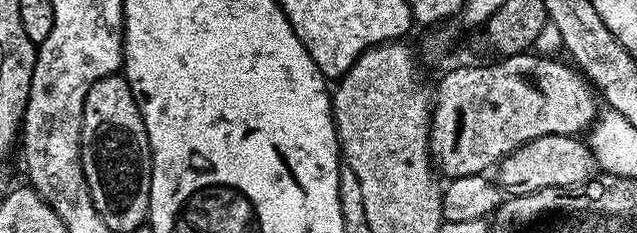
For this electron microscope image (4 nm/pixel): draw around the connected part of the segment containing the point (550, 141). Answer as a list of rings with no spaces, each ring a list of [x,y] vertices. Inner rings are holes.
[[[547,134],[538,136],[538,140],[530,140],[498,163],[500,178],[498,182],[509,195],[529,194],[538,192],[542,188],[555,186],[579,186],[589,181],[592,173],[597,173],[598,167],[592,149],[587,141],[571,134]]]

